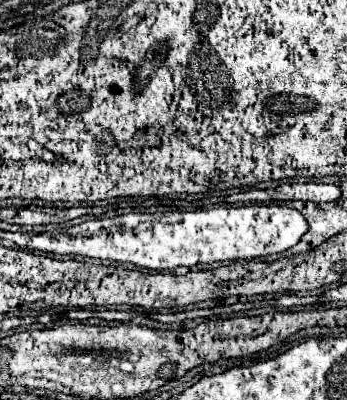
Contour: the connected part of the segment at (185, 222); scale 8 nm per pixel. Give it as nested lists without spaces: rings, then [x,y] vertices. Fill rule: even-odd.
[[[252,204],[252,206],[214,206],[211,209],[195,209],[192,211],[167,211],[162,213],[128,213],[116,218],[86,221],[66,230],[45,233],[26,234],[26,248],[50,252],[60,255],[88,256],[94,260],[114,260],[114,262],[130,262],[138,268],[148,270],[172,270],[178,266],[196,266],[196,264],[214,264],[214,262],[236,262],[236,260],[252,260],[268,254],[278,254],[292,248],[308,230],[304,216],[296,208],[272,204]]]

